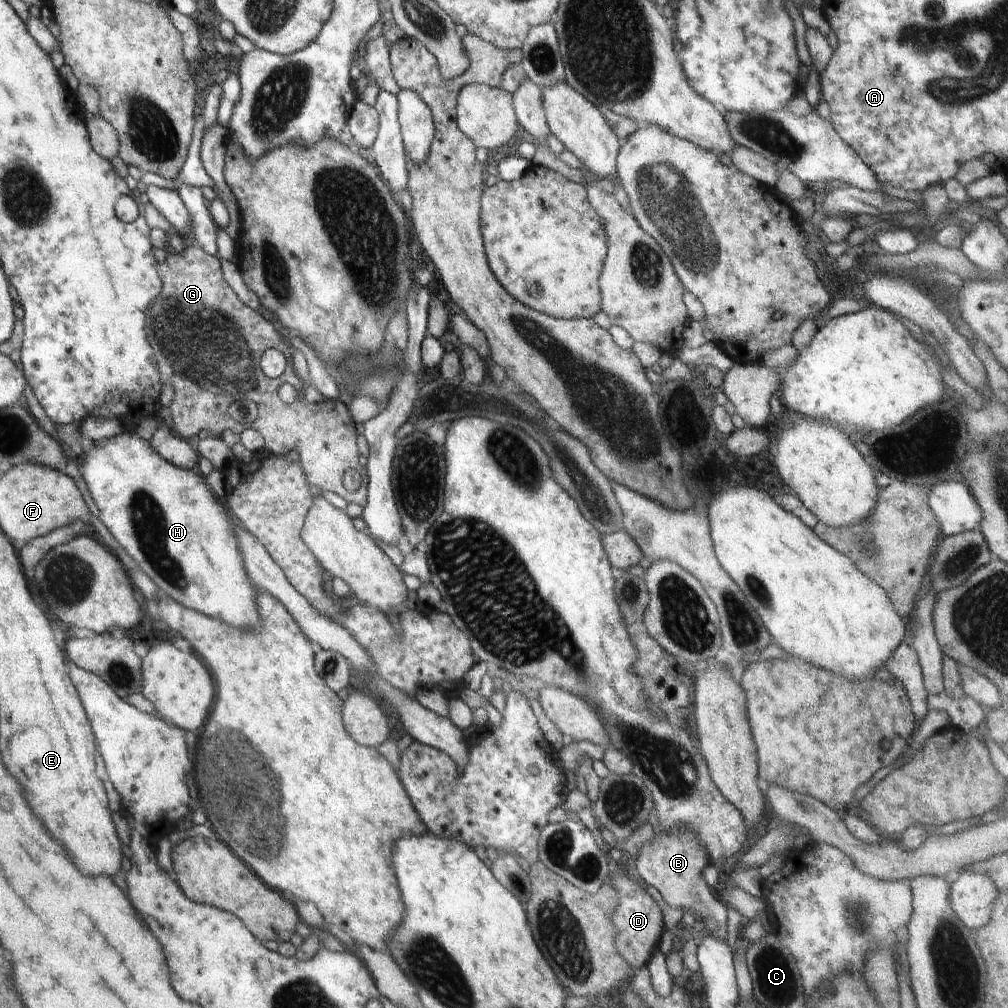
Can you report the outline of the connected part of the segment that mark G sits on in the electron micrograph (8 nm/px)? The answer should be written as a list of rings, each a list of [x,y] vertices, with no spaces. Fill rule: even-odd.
[[[193,241],[188,243],[180,254],[168,254],[166,262],[158,266],[158,274],[163,282],[162,294],[156,298],[156,302],[152,302],[152,310],[148,310],[148,334],[152,334],[152,346],[156,346],[155,361],[161,382],[171,384],[174,388],[173,402],[165,411],[173,432],[189,441],[197,439],[200,430],[219,435],[222,435],[224,430],[232,430],[240,434],[247,426],[236,424],[228,413],[228,407],[234,401],[252,400],[258,407],[258,416],[251,426],[262,435],[266,451],[285,455],[290,450],[297,450],[299,464],[313,492],[331,492],[348,503],[356,502],[364,508],[367,501],[367,472],[358,461],[361,454],[356,445],[358,434],[355,420],[351,417],[348,406],[342,401],[329,399],[313,405],[305,400],[304,394],[300,394],[300,398],[296,397],[294,402],[288,404],[278,397],[277,390],[282,384],[291,384],[300,392],[305,388],[305,382],[294,369],[292,358],[296,348],[288,342],[276,324],[273,323],[272,326],[272,320],[270,324],[267,315],[246,306],[224,280],[220,261],[204,252],[204,249]],[[267,348],[280,350],[287,360],[287,367],[280,377],[270,378],[260,368],[260,358]],[[346,470],[356,470],[363,480],[354,492],[348,491],[342,485],[342,474]]]

